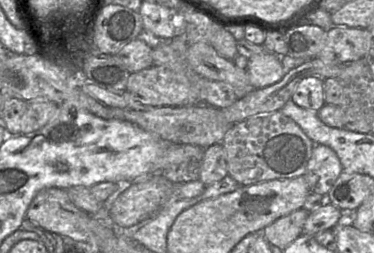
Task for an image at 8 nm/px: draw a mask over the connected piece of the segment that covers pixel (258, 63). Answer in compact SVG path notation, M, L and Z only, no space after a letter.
M269 51L250 57L245 70L255 89L272 85L285 75L280 57Z

